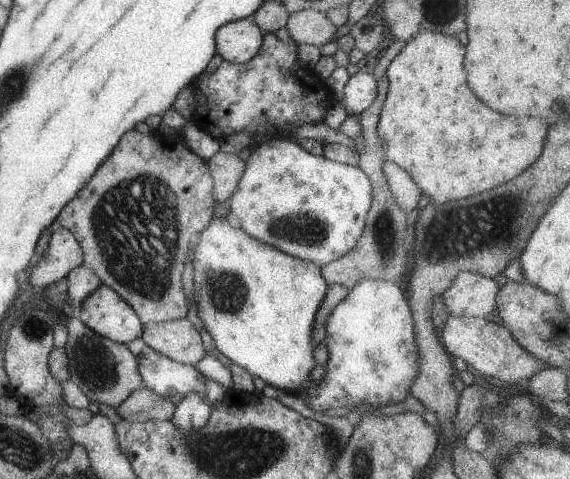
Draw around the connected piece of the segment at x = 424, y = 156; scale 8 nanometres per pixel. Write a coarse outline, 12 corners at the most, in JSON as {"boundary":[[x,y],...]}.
{"boundary":[[457,37],[386,69],[386,159],[435,205],[539,159],[549,123],[485,107]]}

